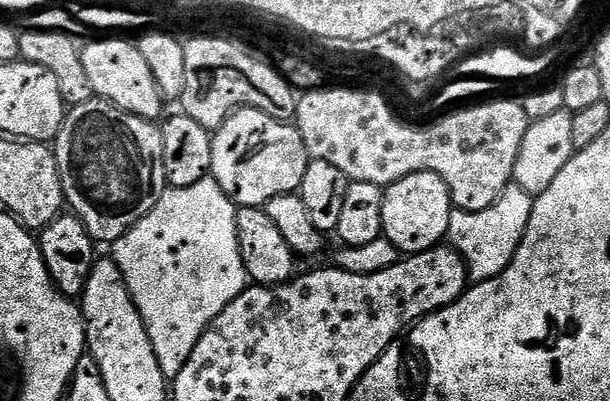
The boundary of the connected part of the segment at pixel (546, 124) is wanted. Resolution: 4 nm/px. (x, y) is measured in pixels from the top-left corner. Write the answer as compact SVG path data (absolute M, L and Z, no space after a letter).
M562 109L554 112L554 116L542 116L542 120L537 122L529 121L512 173L515 184L508 185L495 204L490 208L482 208L482 212L453 209L446 242L462 256L468 266L468 277L473 283L499 278L501 272L514 260L530 224L533 196L546 192L546 188L554 184L554 176L566 168L576 153L572 142L571 119L571 113Z

